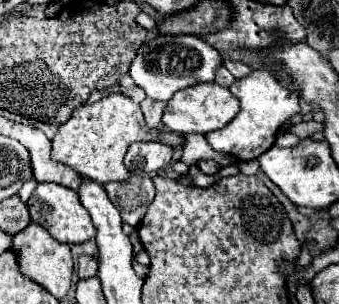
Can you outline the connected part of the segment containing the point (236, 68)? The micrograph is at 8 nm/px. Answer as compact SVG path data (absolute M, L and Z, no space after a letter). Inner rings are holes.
M231 60L225 62L225 68L227 68L235 78L245 78L245 76L249 76L249 72L251 72L251 68L249 68L247 64L243 64L243 62L231 62Z

